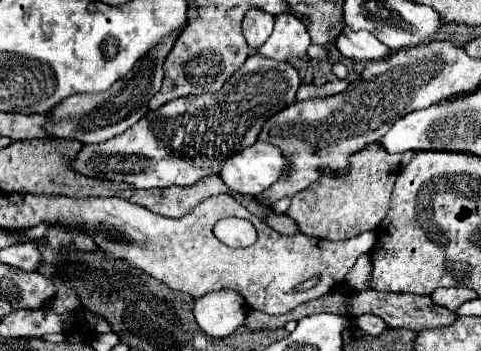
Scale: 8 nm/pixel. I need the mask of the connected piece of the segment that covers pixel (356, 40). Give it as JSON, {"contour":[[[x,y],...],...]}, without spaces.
{"contour":[[[342,31],[340,37],[336,37],[336,49],[354,61],[378,61],[390,55],[390,49],[382,45],[372,33],[368,31]]]}

